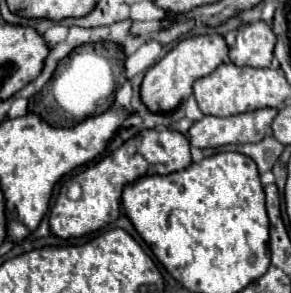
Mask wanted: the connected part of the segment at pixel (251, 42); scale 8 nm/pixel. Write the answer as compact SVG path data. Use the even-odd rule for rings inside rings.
M264 21L248 23L236 35L234 47L230 47L230 61L238 67L270 67L274 53L274 33Z

